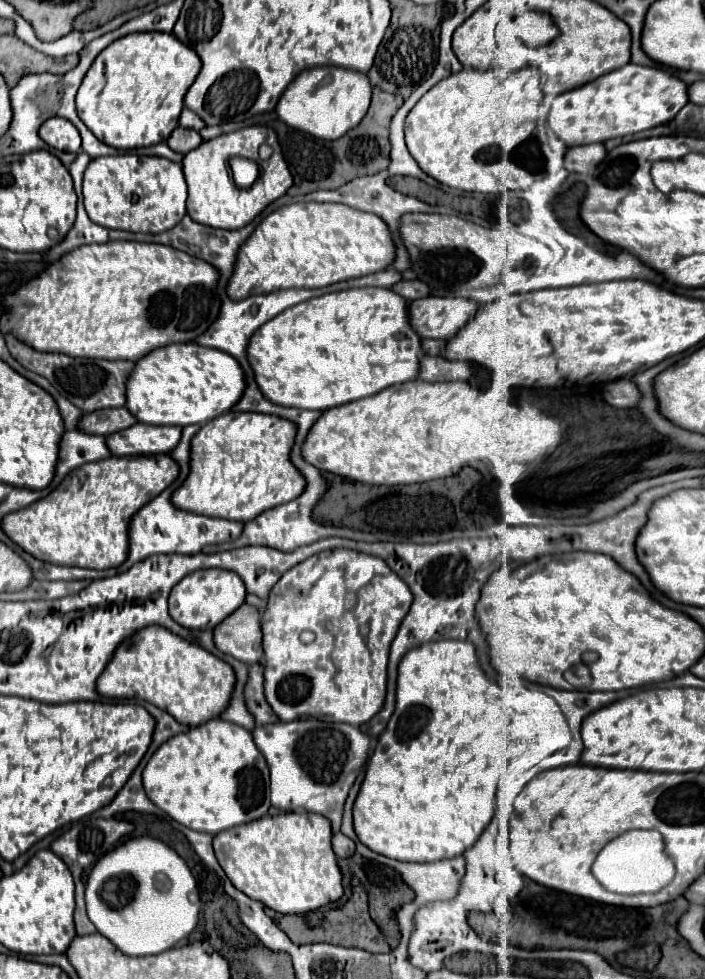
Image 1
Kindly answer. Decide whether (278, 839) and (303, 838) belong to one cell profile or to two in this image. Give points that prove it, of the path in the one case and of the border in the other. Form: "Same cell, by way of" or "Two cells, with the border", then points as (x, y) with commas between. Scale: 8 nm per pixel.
Same cell, by way of (290, 833)

